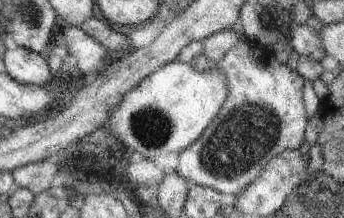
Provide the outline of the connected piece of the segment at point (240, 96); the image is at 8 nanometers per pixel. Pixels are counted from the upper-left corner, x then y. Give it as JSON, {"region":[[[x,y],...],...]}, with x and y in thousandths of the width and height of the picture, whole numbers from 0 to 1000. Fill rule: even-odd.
{"region":[[[718,183],[680,202],[648,257],[619,284],[584,243],[549,275],[549,303],[567,326],[625,317],[657,349],[657,445],[590,606],[517,706],[509,794],[541,830],[616,862],[631,881],[689,890],[695,862],[712,862],[770,761],[779,734],[831,688],[866,683],[884,651],[884,587],[892,541],[875,459],[875,404],[884,358],[828,298],[808,289],[785,220],[759,216]]]}

